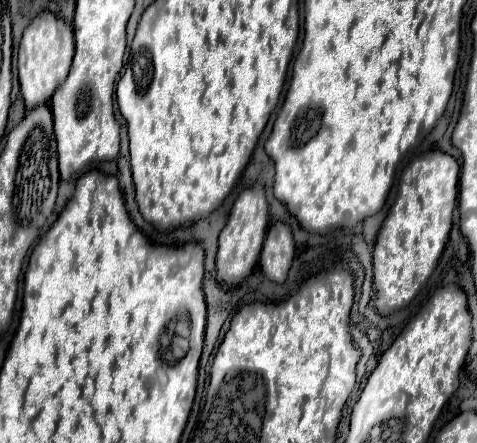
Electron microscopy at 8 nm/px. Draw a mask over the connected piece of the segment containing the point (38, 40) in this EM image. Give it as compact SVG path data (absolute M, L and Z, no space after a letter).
M40 12L24 30L22 42L18 48L18 80L20 92L26 102L26 108L32 110L38 104L46 104L54 90L66 80L74 56L74 36L72 26L64 18L52 12Z

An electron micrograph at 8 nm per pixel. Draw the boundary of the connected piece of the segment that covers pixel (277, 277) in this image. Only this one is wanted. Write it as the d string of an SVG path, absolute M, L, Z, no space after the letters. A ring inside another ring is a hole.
M282 222L270 224L262 246L262 254L260 254L260 268L264 276L278 284L284 282L288 268L292 264L292 258L294 258L294 240L292 240L290 226ZM290 244L292 244L292 250L290 250Z

